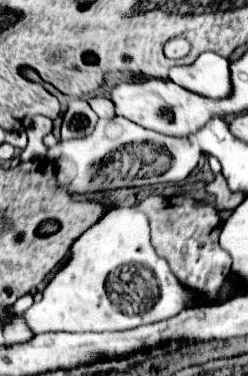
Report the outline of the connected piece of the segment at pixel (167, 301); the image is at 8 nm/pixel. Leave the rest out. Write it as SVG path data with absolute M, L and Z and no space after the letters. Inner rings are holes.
M120 188L114 190L108 204L108 210L102 214L98 222L94 222L74 244L70 246L68 262L52 276L48 286L42 292L42 300L34 302L24 312L24 322L34 334L42 332L114 332L114 330L130 330L142 324L152 324L160 320L168 320L182 310L186 310L188 302L196 302L200 292L182 286L176 276L170 272L166 260L158 258L150 244L150 226L142 212L134 210L136 192L144 188ZM126 264L142 264L146 266L156 282L158 282L158 300L150 310L138 314L124 314L118 304L114 304L104 288L106 278L120 266Z

